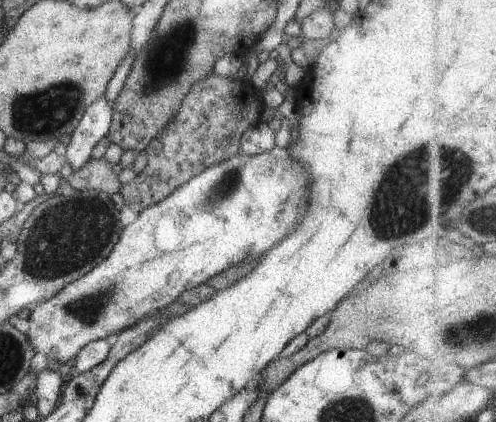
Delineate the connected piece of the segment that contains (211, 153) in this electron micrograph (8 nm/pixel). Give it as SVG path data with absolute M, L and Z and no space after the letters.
M212 71L201 78L185 96L176 116L170 119L158 136L148 143L145 148L148 158L147 166L133 180L121 185L119 192L126 202L125 207L140 214L145 208L162 200L174 192L175 188L200 174L209 166L217 165L240 153L241 136L244 131L262 120L265 106L259 92L260 90L250 80L244 80L244 78L236 80L232 75L222 77Z

